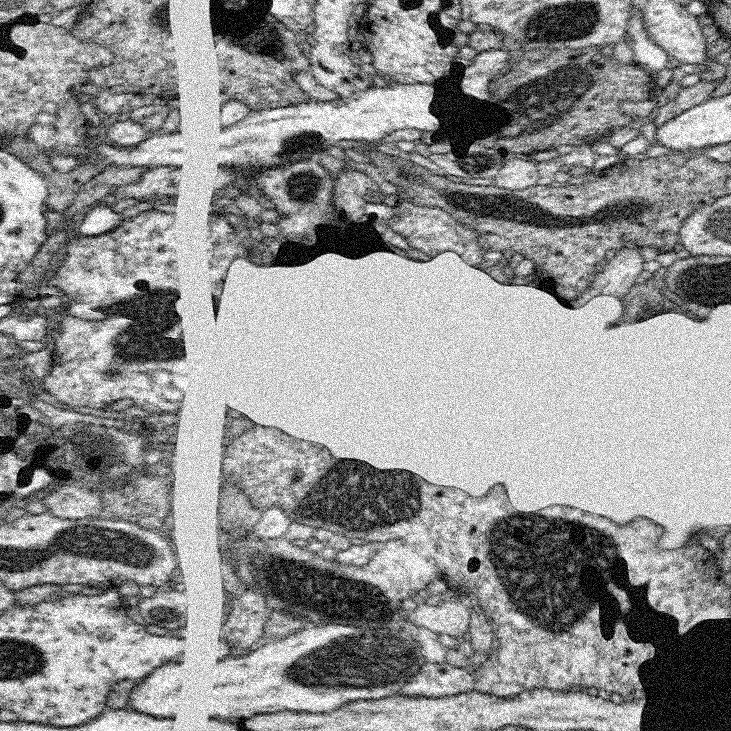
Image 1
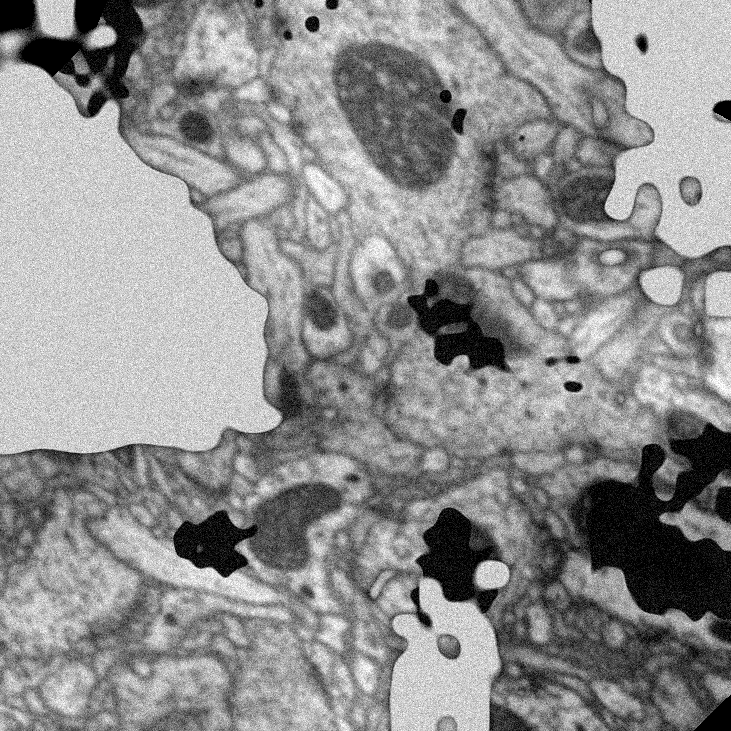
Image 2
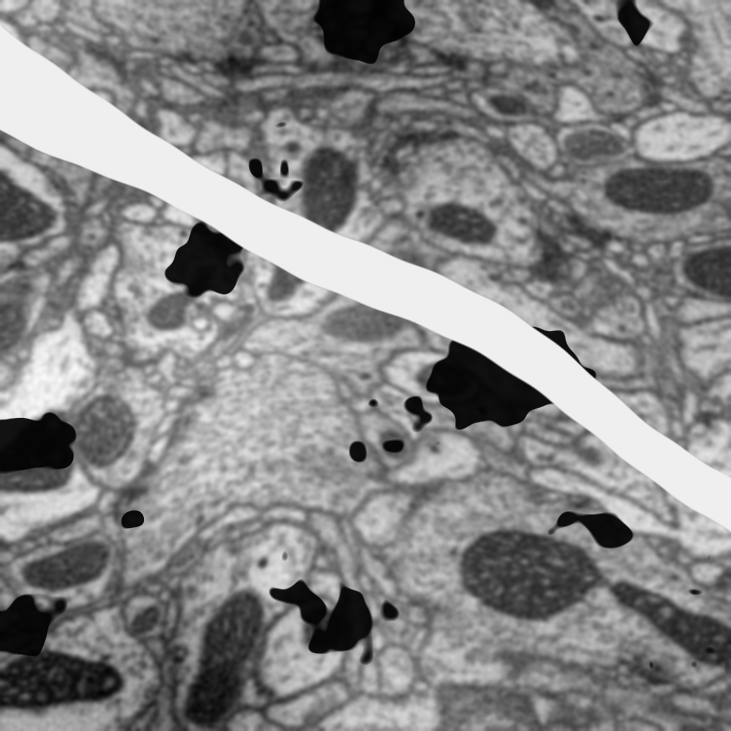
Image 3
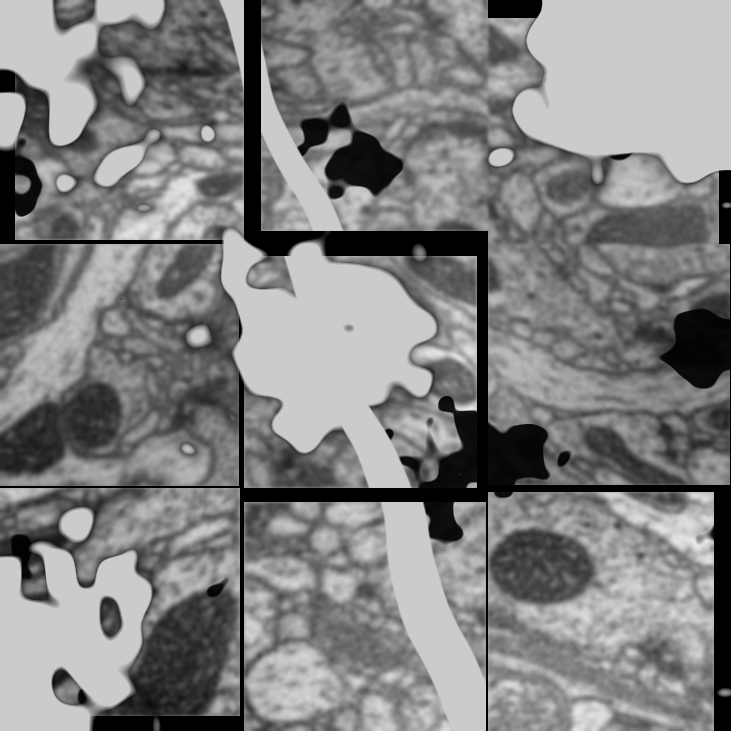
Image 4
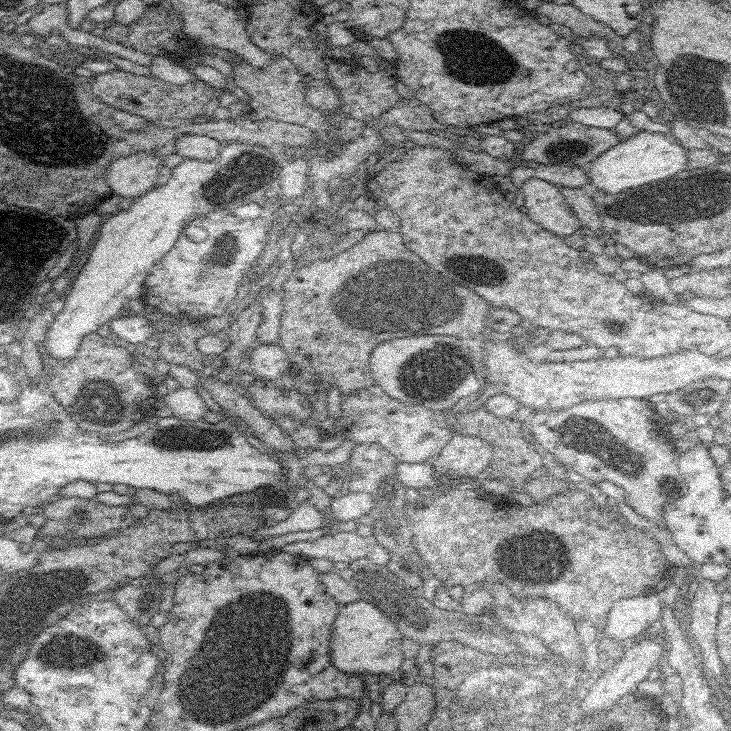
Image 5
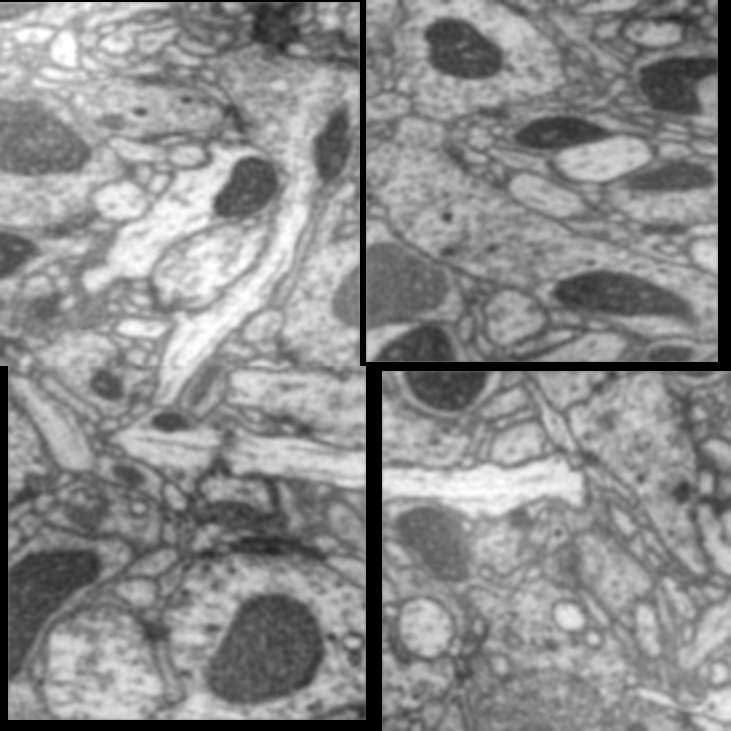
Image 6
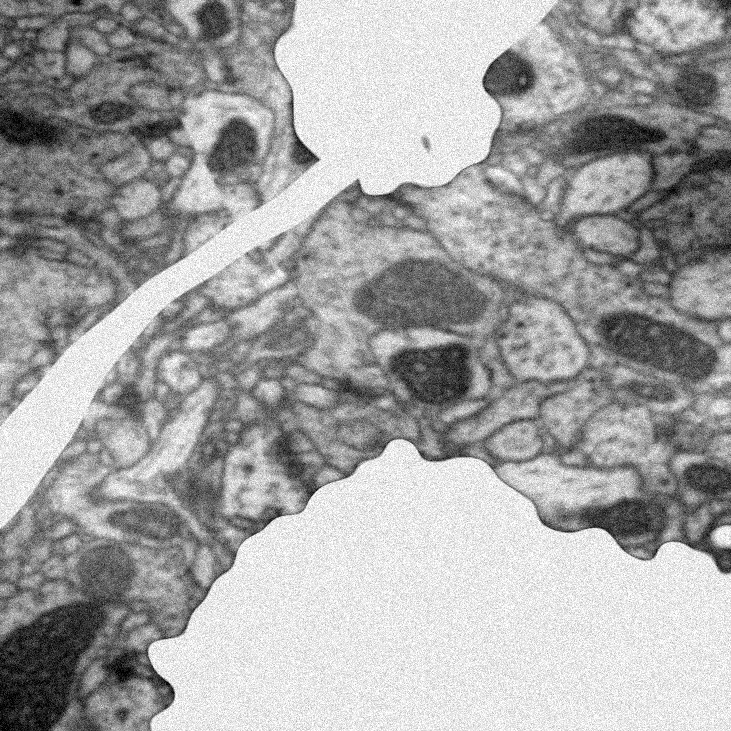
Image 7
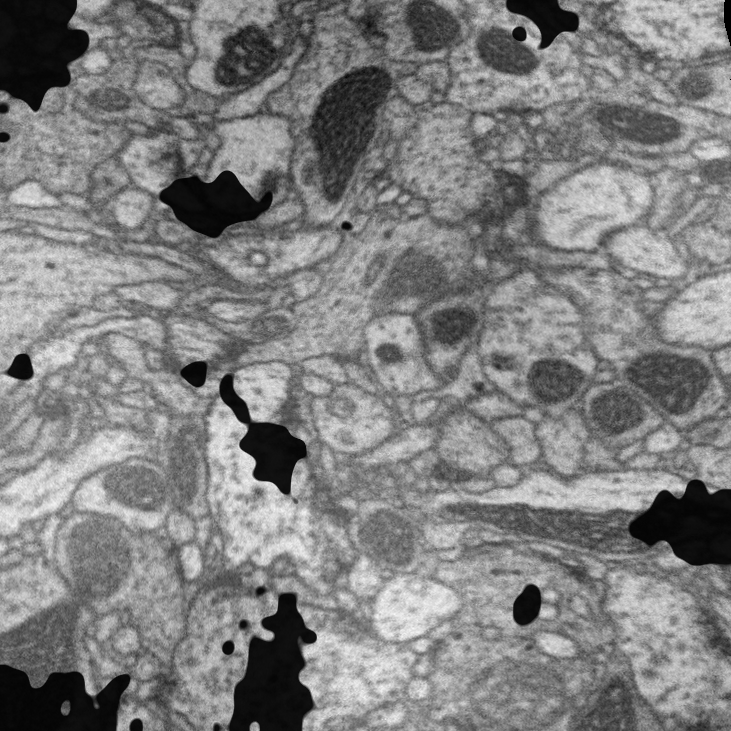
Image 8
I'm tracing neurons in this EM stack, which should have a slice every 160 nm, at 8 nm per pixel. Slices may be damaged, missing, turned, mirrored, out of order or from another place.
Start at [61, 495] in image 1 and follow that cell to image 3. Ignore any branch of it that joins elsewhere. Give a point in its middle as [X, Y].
[83, 527]

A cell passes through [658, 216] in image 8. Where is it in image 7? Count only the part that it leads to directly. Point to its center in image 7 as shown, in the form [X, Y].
[669, 169]

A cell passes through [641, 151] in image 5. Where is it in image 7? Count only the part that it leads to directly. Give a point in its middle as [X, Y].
[610, 185]

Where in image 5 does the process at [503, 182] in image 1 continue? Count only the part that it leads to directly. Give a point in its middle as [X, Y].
[546, 205]

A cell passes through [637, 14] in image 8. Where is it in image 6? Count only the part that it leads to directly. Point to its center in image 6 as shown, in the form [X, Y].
[657, 34]

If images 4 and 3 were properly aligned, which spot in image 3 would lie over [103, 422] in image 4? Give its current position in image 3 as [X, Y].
[112, 430]

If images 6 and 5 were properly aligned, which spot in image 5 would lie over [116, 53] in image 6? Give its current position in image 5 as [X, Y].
[123, 38]

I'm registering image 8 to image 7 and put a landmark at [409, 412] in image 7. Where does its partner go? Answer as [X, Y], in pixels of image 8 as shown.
[397, 409]

